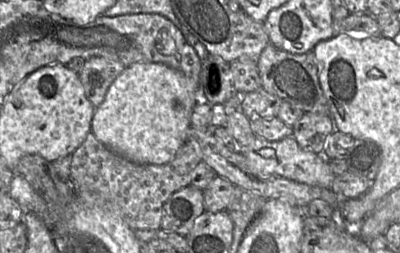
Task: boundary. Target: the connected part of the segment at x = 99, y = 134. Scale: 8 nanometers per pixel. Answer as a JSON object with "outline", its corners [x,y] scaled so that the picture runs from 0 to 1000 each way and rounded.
{"outline":[[[335,249],[313,265],[293,300],[268,356],[265,379],[245,423],[240,423],[228,490],[228,522],[240,538],[258,573],[290,609],[340,648],[388,648],[405,652],[425,640],[445,589],[468,557],[468,530],[475,502],[475,470],[485,419],[500,399],[498,316],[480,312],[460,296],[453,281],[428,269],[405,249]]]}

